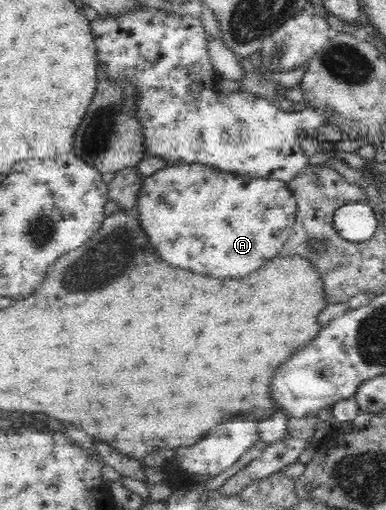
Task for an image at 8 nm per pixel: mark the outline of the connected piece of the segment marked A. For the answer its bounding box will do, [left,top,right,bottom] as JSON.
[136,163,297,277]

